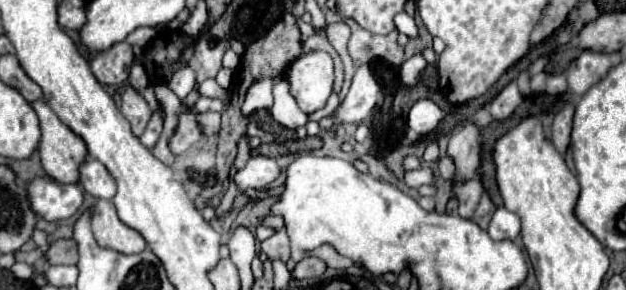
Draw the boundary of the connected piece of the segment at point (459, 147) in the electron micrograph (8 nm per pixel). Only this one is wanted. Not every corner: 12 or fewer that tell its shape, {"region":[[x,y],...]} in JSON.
{"region":[[459,126],[447,146],[455,180],[475,176],[481,164],[479,126]]}

